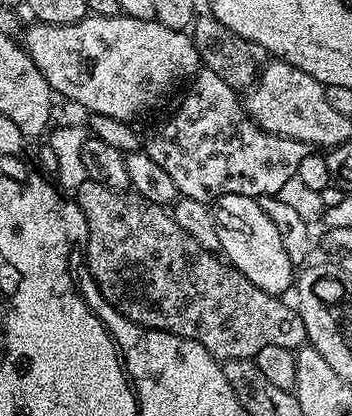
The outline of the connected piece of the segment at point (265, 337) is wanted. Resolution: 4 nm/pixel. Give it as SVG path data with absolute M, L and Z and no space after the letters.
M86 178L73 191L73 198L75 204L81 209L81 213L85 213L85 221L87 222L87 250L85 252L87 271L95 279L95 284L98 285L100 293L105 297L105 301L120 311L130 323L135 323L138 327L145 327L153 331L168 331L174 335L197 341L201 345L205 345L205 349L213 358L220 361L254 359L257 353L261 353L261 349L266 349L269 345L278 345L281 349L296 352L307 343L305 321L301 321L298 310L292 304L290 307L289 304L283 303L287 301L284 301L280 296L265 293L265 289L257 289L257 285L253 285L253 281L249 281L249 277L242 275L230 263L220 258L216 252L207 251L199 245L189 233L185 233L185 229L181 229L181 225L177 225L174 214L167 207L159 207L130 190L114 191L89 178Z

